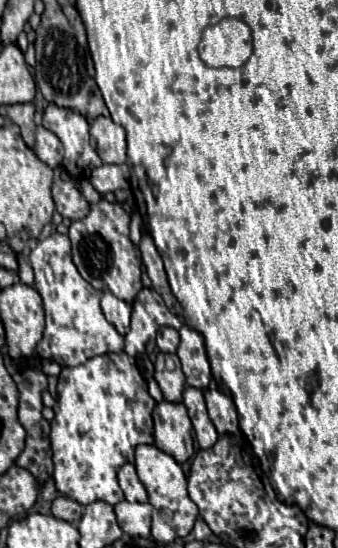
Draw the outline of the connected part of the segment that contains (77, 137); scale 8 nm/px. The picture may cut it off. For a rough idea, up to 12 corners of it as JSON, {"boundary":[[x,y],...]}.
{"boundary":[[48,104],[42,124],[64,144],[62,166],[88,180],[102,164],[88,142],[88,120]]}

